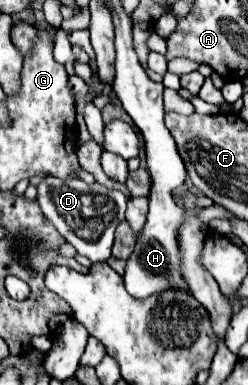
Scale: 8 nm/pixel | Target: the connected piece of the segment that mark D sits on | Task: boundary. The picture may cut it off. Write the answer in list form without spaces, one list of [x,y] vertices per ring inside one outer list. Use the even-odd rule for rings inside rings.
[[[47,176],[37,186],[37,202],[47,222],[51,222],[55,230],[75,246],[79,254],[87,256],[93,264],[109,260],[113,246],[113,232],[117,224],[125,220],[127,196],[123,192],[109,190],[107,186],[97,182],[85,184],[79,178],[63,180],[57,176]],[[89,196],[93,198],[93,202],[89,200]]]

